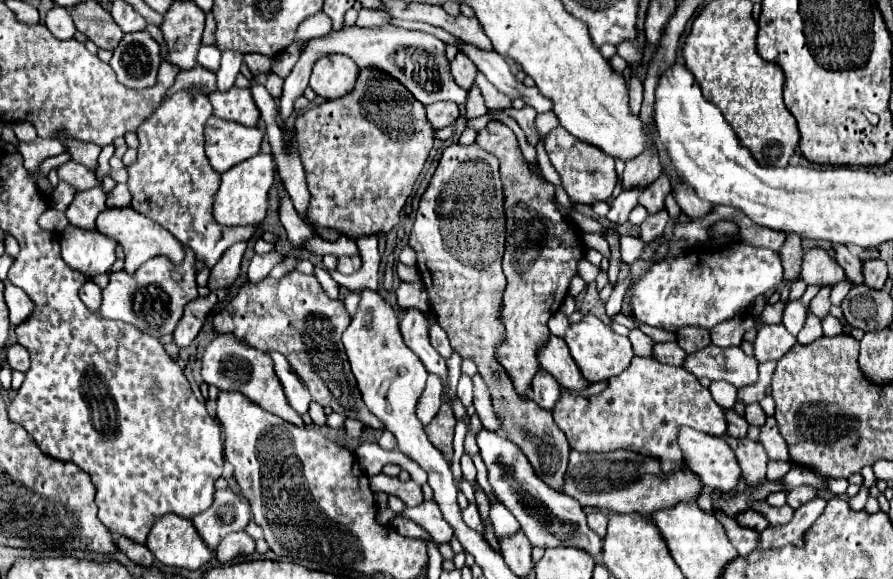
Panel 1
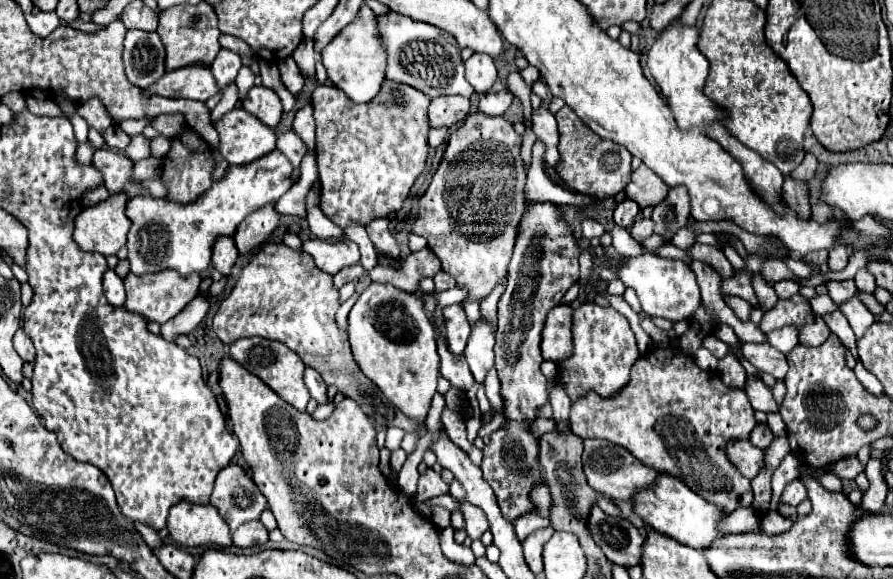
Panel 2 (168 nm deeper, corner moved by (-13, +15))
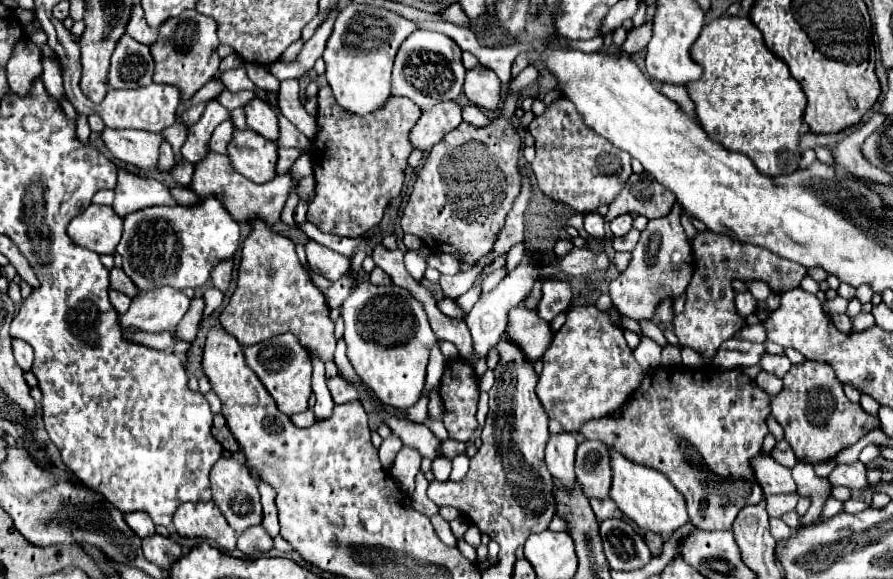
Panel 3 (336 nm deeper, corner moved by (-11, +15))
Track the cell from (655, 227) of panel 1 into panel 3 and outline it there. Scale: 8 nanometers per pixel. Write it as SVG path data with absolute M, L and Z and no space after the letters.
M631 229L627 235L623 235L623 237L615 237L613 239L613 249L615 251L633 251L635 249L635 245L637 245L637 241L639 241L639 231L637 229Z

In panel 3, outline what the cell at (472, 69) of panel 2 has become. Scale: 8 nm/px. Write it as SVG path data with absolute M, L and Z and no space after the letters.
M479 65L467 71L465 95L479 109L497 111L501 105L501 81L491 69Z

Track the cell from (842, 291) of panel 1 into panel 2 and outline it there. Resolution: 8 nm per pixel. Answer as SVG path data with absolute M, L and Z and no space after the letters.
M859 269L859 271L857 271L857 275L855 275L855 285L857 285L857 289L867 291L867 293L873 293L875 287L877 287L873 275L871 275L867 269Z

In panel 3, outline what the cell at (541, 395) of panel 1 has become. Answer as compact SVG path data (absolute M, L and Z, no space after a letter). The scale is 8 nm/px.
M561 433L561 435L551 435L547 447L545 447L545 463L551 473L551 477L565 489L571 491L575 489L575 471L573 471L573 461L575 461L575 449L577 449L577 439L573 433Z

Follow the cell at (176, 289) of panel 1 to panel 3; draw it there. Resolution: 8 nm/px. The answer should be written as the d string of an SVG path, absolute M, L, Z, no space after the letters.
M159 287L149 293L141 291L131 309L119 317L123 329L137 327L141 331L173 331L191 305L191 299L171 287Z

